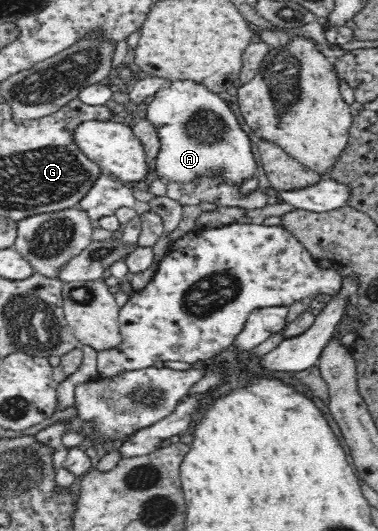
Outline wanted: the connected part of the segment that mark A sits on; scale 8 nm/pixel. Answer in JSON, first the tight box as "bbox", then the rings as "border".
{"bbox":[141,80,261,187],"border":[[[180,80],[180,81],[173,81],[168,82],[167,86],[161,87],[155,94],[153,100],[149,102],[149,104],[145,104],[142,107],[142,115],[141,115],[147,122],[151,123],[151,126],[155,129],[158,141],[159,141],[159,148],[158,153],[155,159],[155,164],[151,166],[152,175],[155,175],[158,180],[163,181],[164,183],[171,183],[175,182],[179,185],[187,185],[190,183],[195,183],[200,179],[205,179],[206,177],[221,177],[221,182],[225,183],[225,185],[229,185],[232,187],[241,186],[249,180],[253,178],[259,179],[261,176],[261,170],[259,170],[259,164],[257,164],[257,160],[255,159],[255,154],[253,153],[253,146],[251,145],[251,139],[247,135],[247,132],[241,127],[239,120],[233,110],[219,97],[217,93],[214,93],[212,90],[209,90],[203,84],[199,84],[197,82],[193,82],[190,80]]]}

